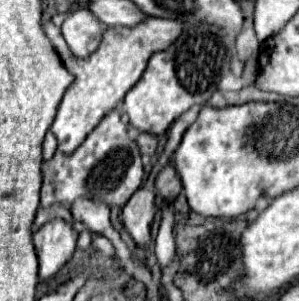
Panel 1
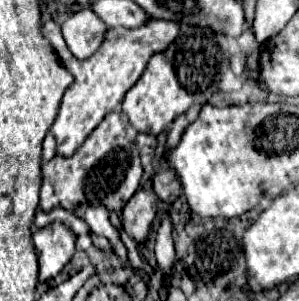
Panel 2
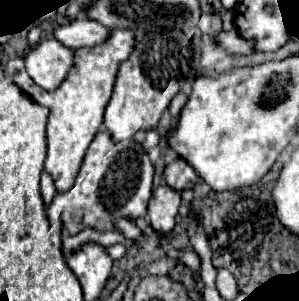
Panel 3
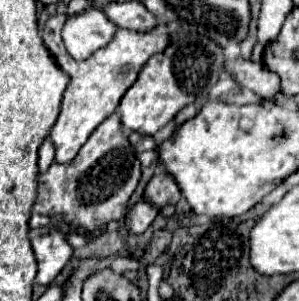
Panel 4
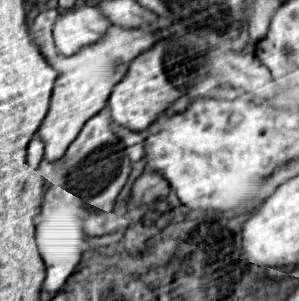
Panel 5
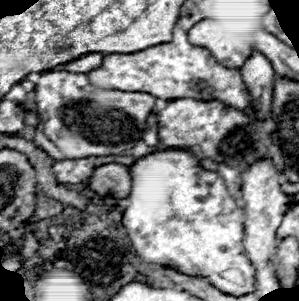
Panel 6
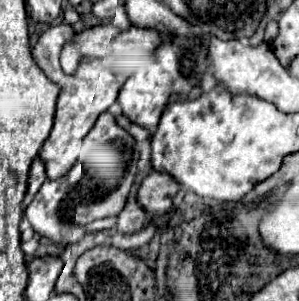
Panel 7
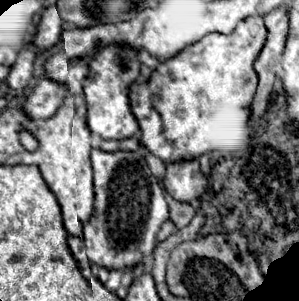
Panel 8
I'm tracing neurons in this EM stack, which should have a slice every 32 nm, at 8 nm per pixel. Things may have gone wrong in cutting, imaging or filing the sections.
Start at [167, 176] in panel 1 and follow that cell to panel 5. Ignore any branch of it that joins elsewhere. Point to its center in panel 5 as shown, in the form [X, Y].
[151, 187]

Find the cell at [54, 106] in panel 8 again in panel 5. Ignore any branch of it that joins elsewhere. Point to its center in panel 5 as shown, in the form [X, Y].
[74, 29]

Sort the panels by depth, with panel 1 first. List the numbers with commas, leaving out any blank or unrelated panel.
1, 2, 3, 4, 5, 6, 7, 8

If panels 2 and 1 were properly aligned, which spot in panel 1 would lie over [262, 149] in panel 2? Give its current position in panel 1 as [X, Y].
[262, 149]

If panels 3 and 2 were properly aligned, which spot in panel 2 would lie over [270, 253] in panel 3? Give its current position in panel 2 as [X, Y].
[228, 288]

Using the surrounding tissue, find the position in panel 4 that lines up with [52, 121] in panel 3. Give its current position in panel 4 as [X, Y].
[71, 89]

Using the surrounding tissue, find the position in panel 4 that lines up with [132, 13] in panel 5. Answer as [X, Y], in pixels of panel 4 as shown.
[142, 18]

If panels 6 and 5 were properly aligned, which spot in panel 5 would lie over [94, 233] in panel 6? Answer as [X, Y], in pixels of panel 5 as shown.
[183, 235]

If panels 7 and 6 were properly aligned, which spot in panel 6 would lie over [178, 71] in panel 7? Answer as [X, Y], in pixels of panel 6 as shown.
[222, 138]

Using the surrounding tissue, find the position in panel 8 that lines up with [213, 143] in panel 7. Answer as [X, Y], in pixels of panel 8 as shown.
[194, 102]

